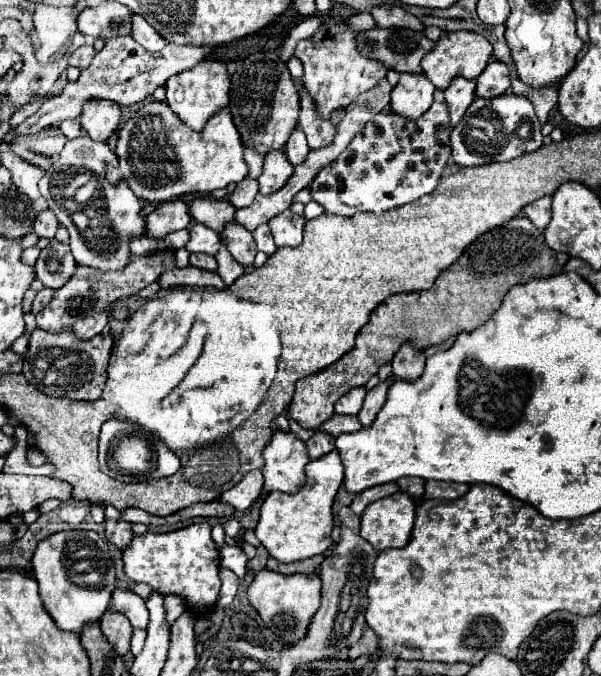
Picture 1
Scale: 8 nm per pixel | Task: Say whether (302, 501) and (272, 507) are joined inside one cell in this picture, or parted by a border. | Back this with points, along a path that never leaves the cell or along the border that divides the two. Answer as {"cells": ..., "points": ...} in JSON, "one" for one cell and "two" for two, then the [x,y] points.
{"cells":"one","points":[[287,506]]}

